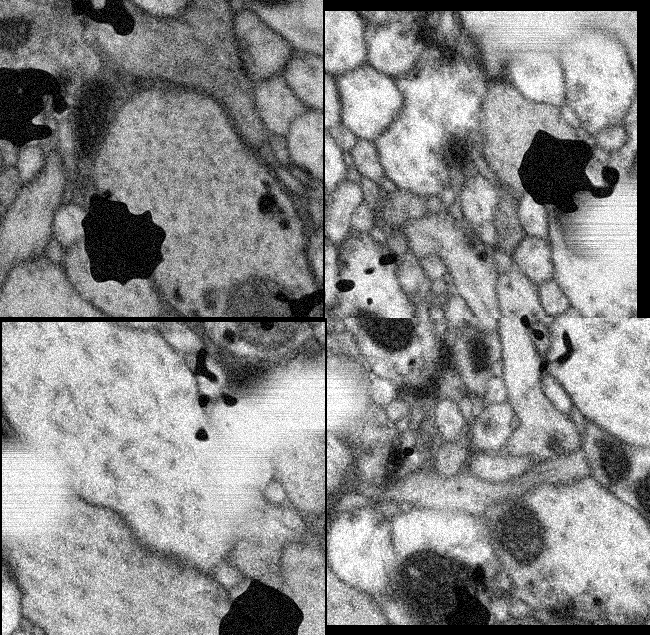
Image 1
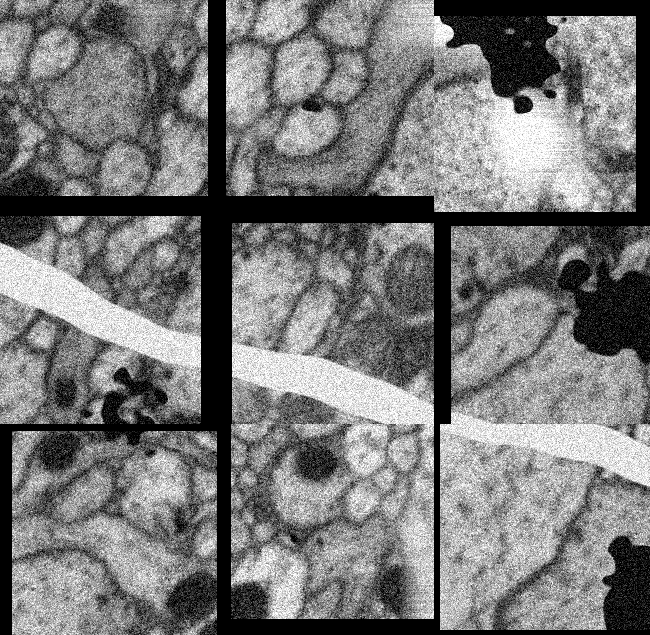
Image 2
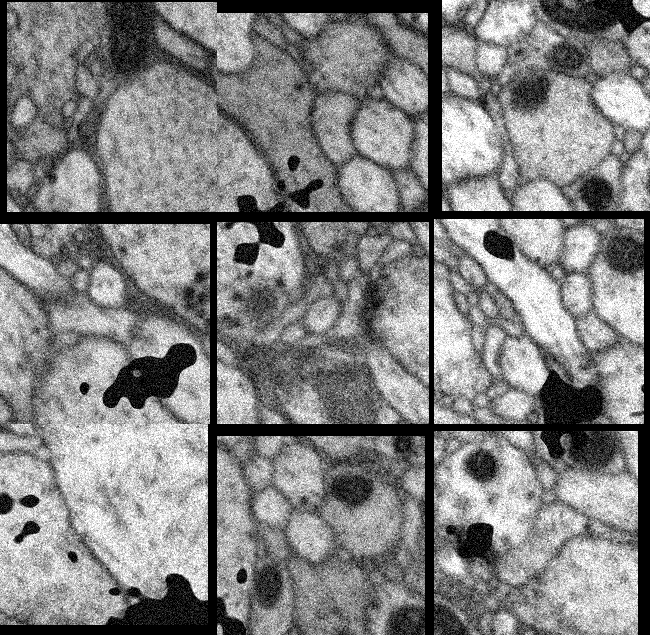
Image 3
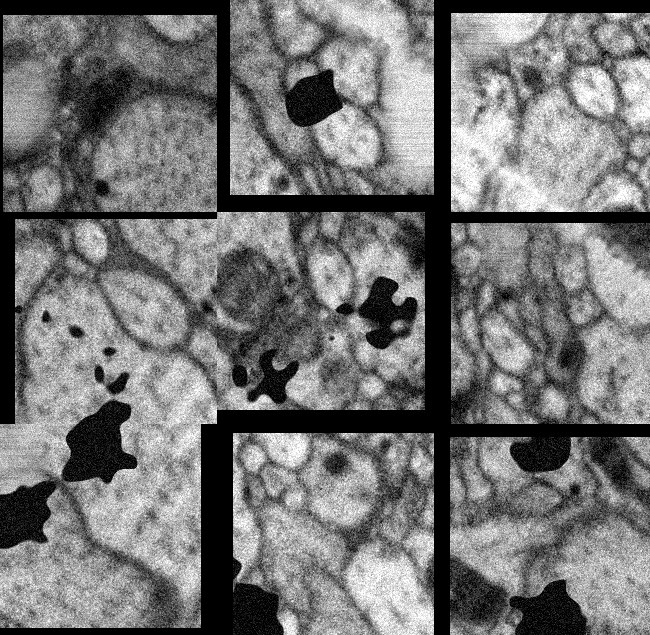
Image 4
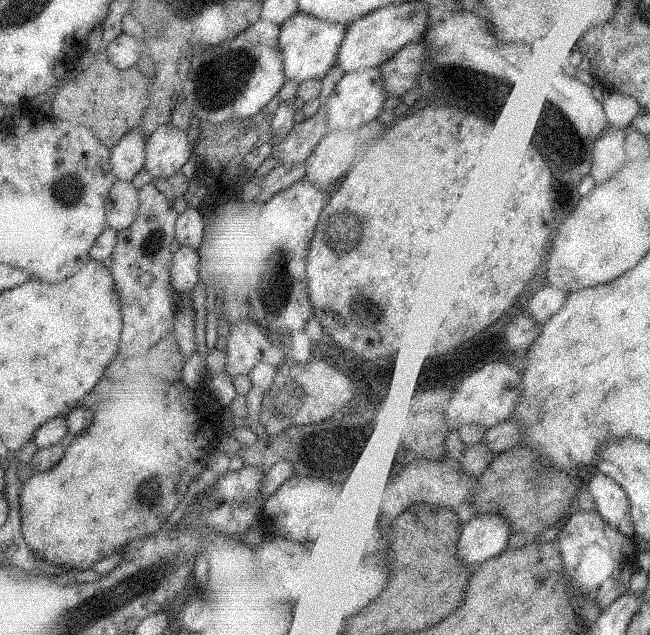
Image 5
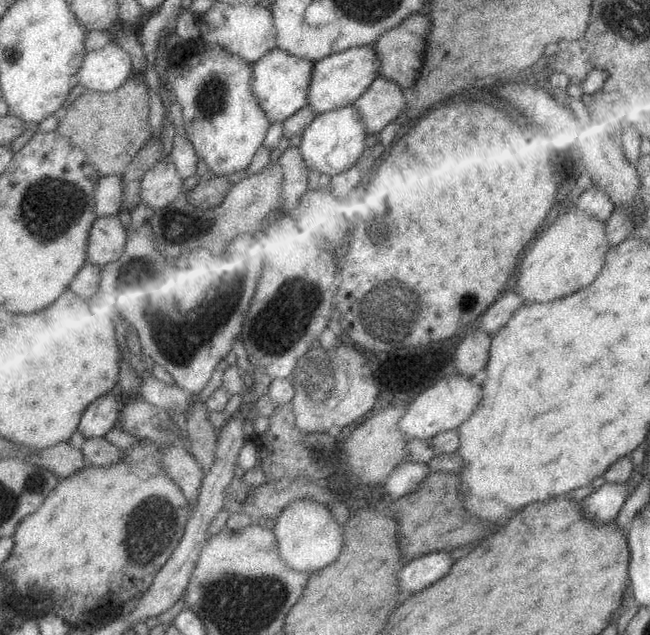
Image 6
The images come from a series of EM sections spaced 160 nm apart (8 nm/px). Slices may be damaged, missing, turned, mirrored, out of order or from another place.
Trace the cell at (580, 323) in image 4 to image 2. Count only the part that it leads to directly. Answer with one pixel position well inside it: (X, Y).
(40, 337)

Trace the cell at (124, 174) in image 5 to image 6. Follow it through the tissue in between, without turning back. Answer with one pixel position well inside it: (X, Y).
(108, 200)

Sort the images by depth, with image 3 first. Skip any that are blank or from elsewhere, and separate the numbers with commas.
3, 2, 4, 1, 6, 5

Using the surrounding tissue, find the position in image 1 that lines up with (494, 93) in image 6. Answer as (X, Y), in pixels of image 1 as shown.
(144, 88)

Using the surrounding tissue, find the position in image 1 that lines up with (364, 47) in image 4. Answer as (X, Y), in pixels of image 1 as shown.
(342, 82)

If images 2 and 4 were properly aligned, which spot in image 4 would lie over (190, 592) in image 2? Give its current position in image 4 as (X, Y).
(477, 583)

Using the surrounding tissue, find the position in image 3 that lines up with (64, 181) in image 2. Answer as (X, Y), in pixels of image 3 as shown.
(576, 225)

